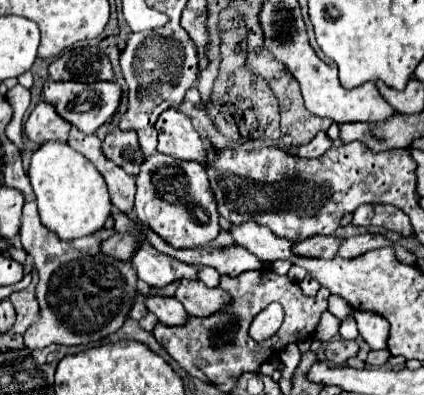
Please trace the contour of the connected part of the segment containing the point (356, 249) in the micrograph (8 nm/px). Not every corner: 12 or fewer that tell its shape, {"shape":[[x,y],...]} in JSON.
{"shape":[[354,236],[340,244],[340,258],[356,258],[384,248],[384,236]]}

